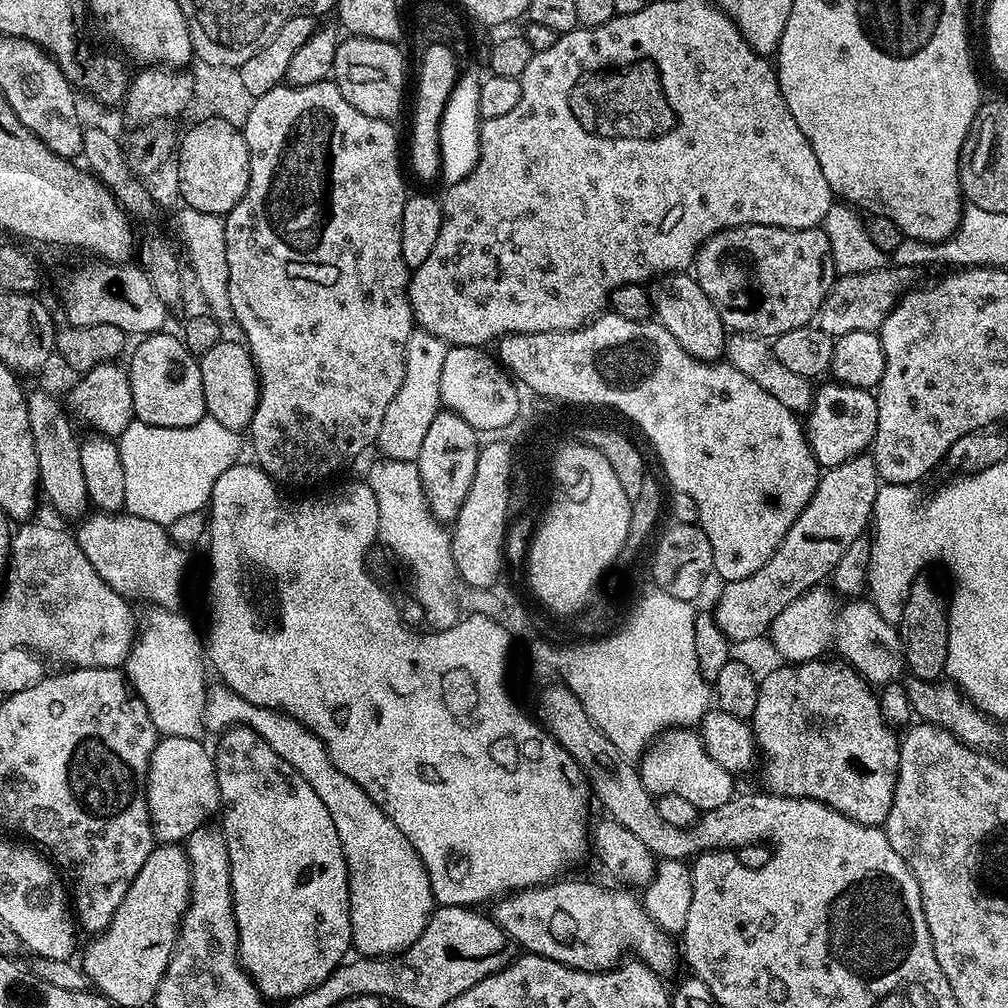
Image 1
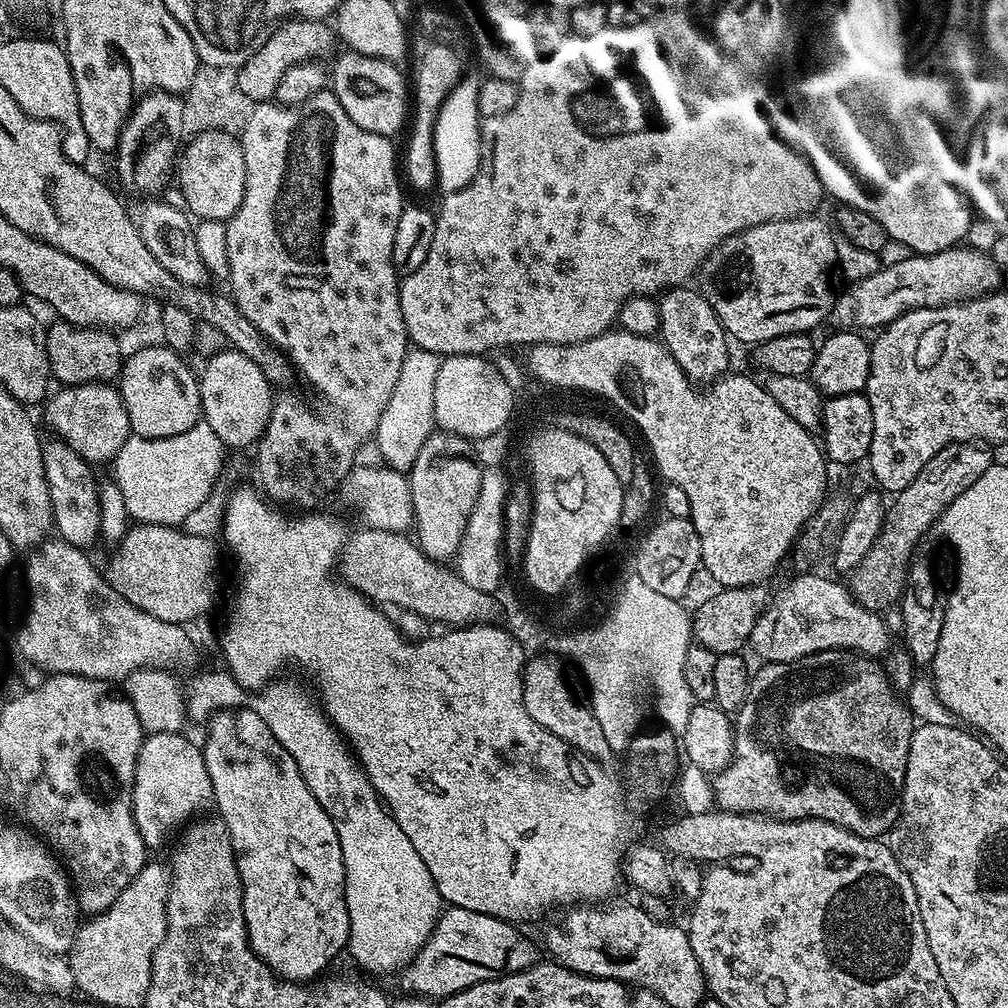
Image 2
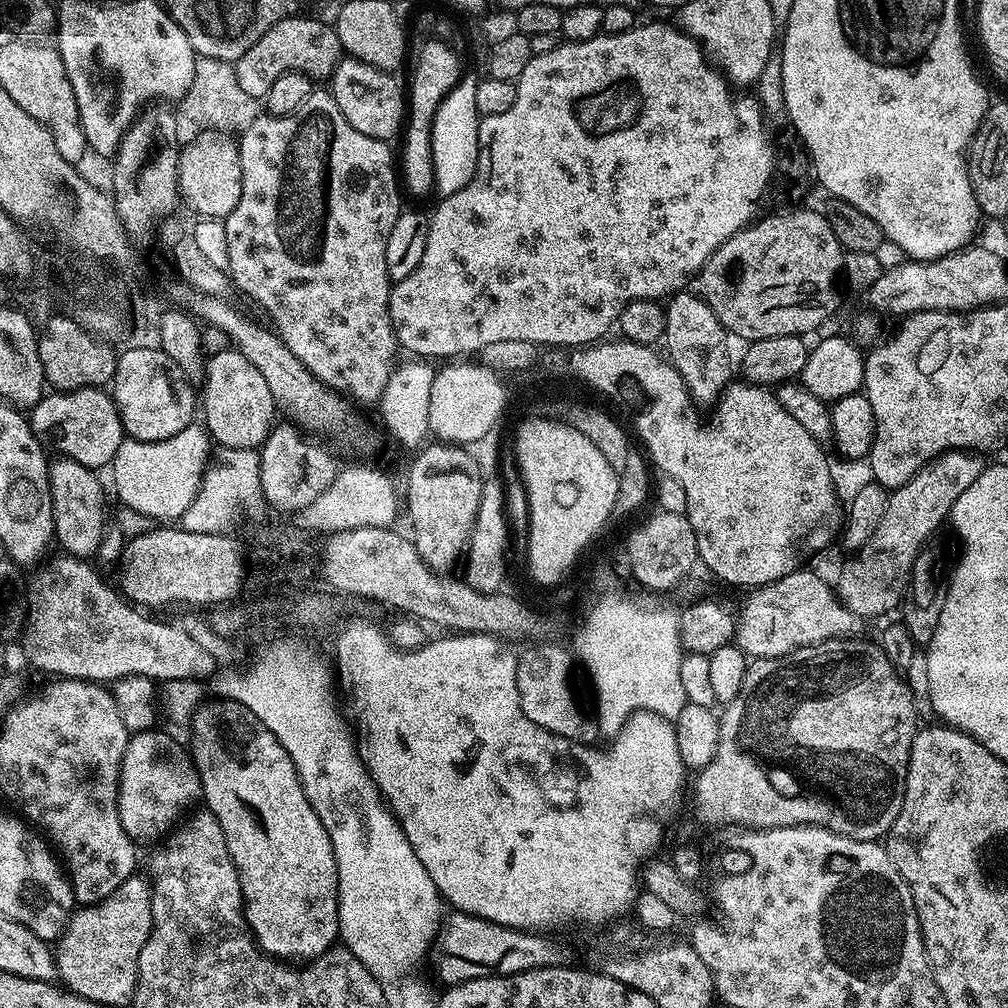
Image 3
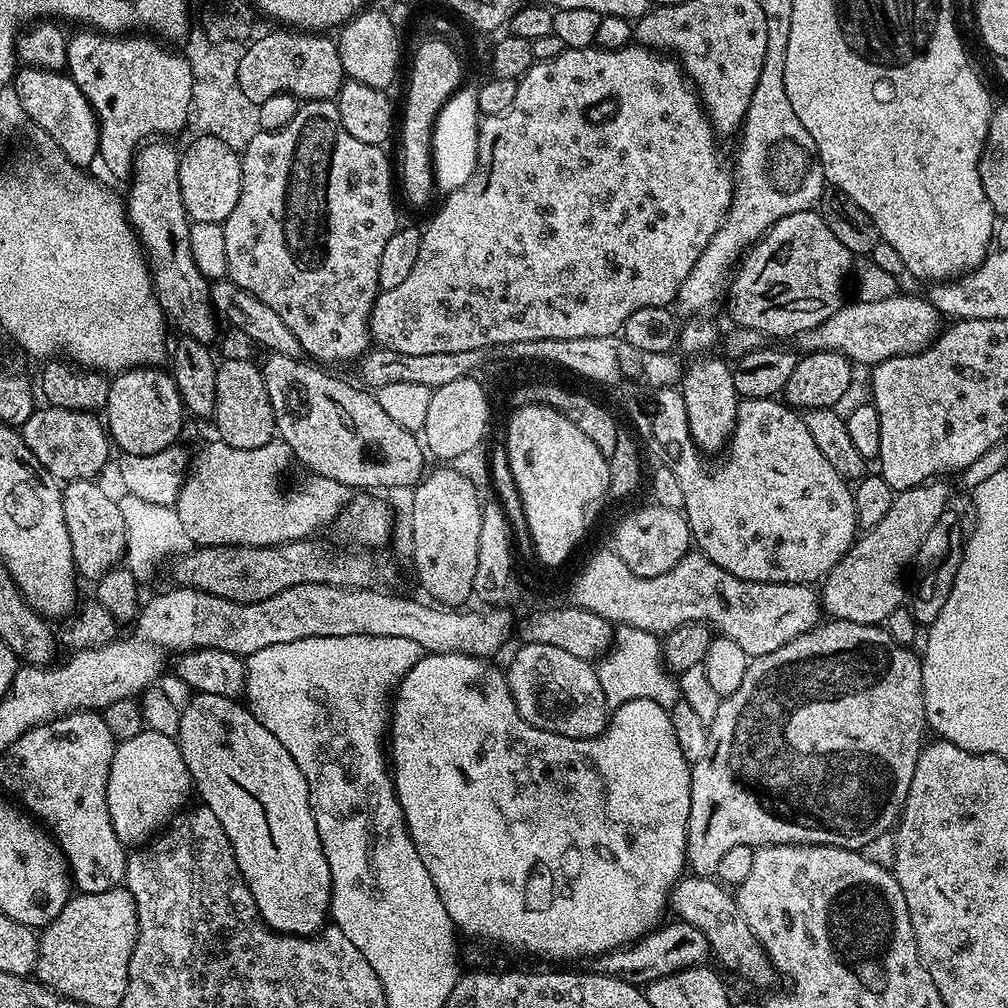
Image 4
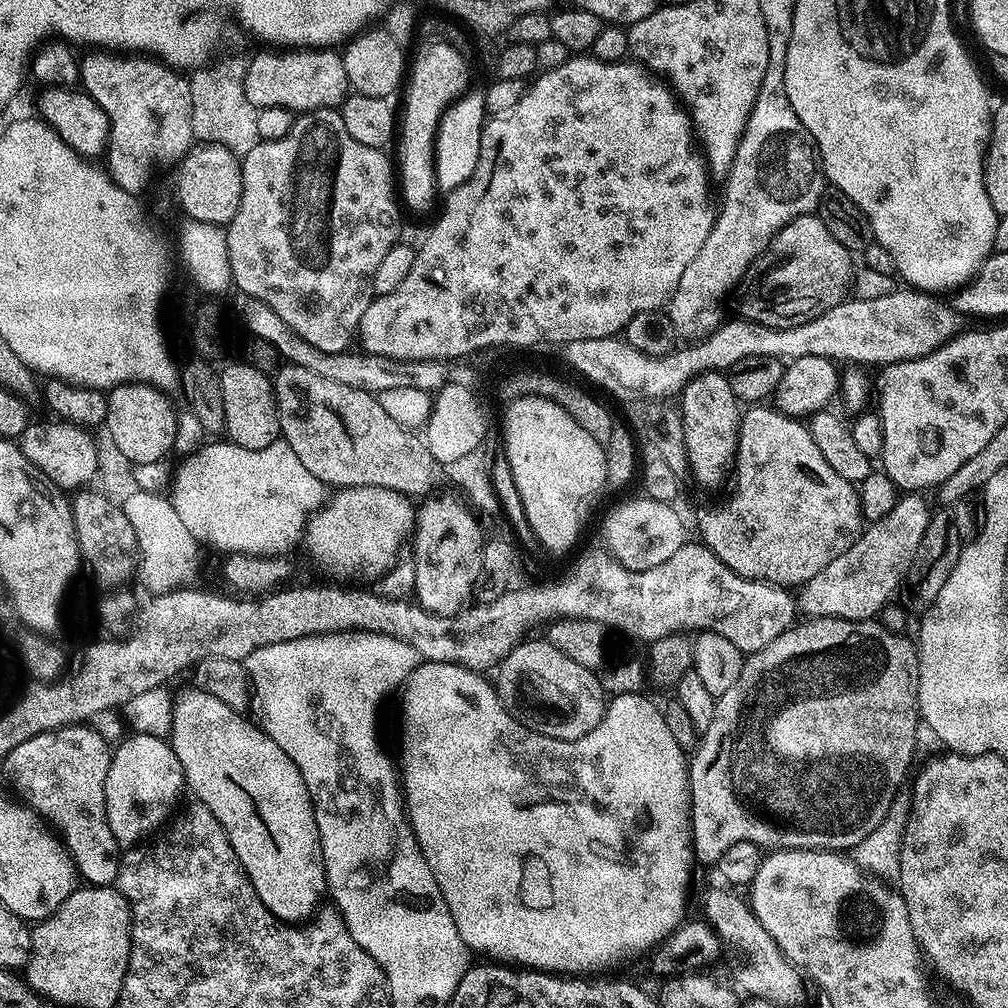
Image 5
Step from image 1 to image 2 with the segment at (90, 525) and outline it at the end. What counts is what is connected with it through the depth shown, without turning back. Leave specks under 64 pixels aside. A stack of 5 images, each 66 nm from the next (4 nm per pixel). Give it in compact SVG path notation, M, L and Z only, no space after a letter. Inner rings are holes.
M137 523L135 526L129 527L121 542L111 553L108 560L108 568L106 567L106 578L110 582L110 586L114 586L114 590L118 590L118 594L122 594L122 598L126 598L126 602L130 602L130 606L134 606L138 610L142 610L146 614L150 614L154 618L158 618L162 622L170 622L171 624L191 625L191 620L196 620L212 603L216 600L216 575L220 572L220 548L221 545L215 539L207 536L195 536L189 532L181 530L179 527L170 524L145 524Z

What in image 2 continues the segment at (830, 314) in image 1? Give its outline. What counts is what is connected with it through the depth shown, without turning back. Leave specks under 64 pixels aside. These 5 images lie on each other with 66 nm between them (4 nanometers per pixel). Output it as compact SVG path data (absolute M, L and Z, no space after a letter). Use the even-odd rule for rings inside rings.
M967 246L931 254L910 254L906 262L882 266L870 278L849 283L848 289L835 297L831 323L836 323L835 327L840 330L880 330L912 308L941 308L944 304L959 304L987 296L1001 287L1000 268L990 257L988 252Z

